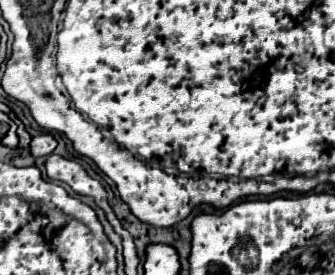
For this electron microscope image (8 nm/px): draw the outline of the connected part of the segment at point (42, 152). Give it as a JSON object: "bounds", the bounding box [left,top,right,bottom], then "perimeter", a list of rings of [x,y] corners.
{"bounds":[29,132,57,158],"perimeter":[[[45,132],[32,138],[29,150],[37,158],[37,156],[49,156],[49,154],[53,154],[55,146],[57,146],[57,142],[55,142],[53,135]]]}

